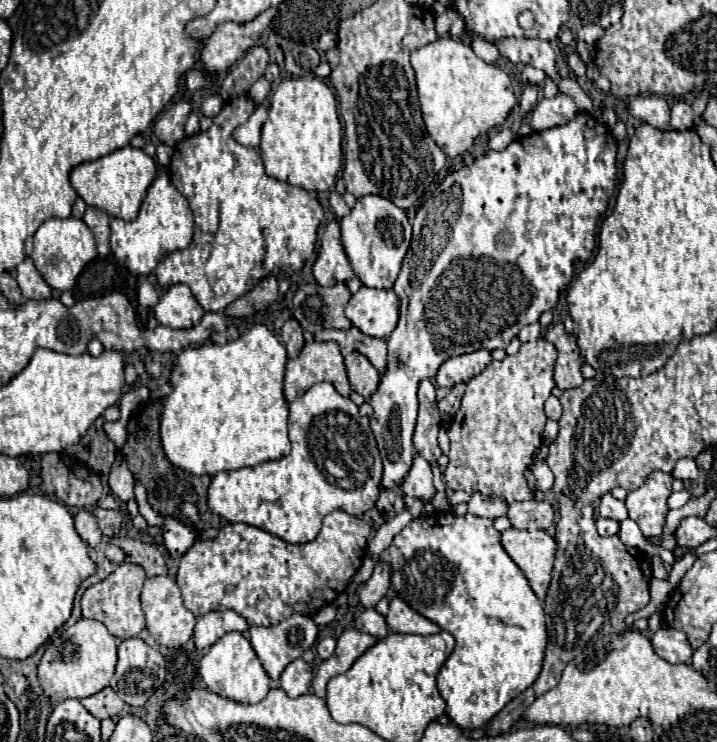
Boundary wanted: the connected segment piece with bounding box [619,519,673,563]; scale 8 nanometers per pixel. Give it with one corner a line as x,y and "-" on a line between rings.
625,519
625,521
621,523
619,539
621,539
627,547
643,549
647,555
659,555
659,557
663,557
663,559
669,561
669,563
671,563
671,559
673,559
673,553
671,553
671,551
667,551
667,549
663,549
661,545
655,545
653,541
649,541
649,539
641,533
639,525
637,525
635,521
631,521
631,519

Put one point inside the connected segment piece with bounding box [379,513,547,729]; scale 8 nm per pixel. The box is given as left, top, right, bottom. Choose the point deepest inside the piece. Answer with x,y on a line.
453,570

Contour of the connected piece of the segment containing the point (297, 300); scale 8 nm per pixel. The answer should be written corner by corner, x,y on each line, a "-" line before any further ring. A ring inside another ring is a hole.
309,283
295,293
293,315
301,327
311,333
321,329
349,329
351,321
343,313
349,297
351,293
345,283
337,283
333,287

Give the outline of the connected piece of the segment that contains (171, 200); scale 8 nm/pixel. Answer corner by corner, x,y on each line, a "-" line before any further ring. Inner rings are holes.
161,171
149,187
135,221
125,223
123,219
111,219
111,251
133,275
149,275
165,255
185,249
191,243
191,237
193,213
187,199
169,183
167,171

